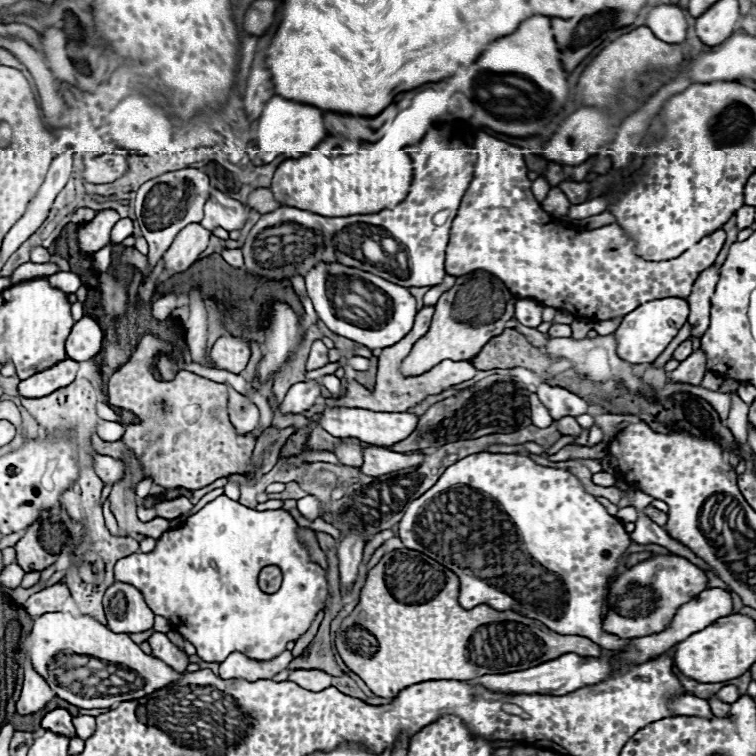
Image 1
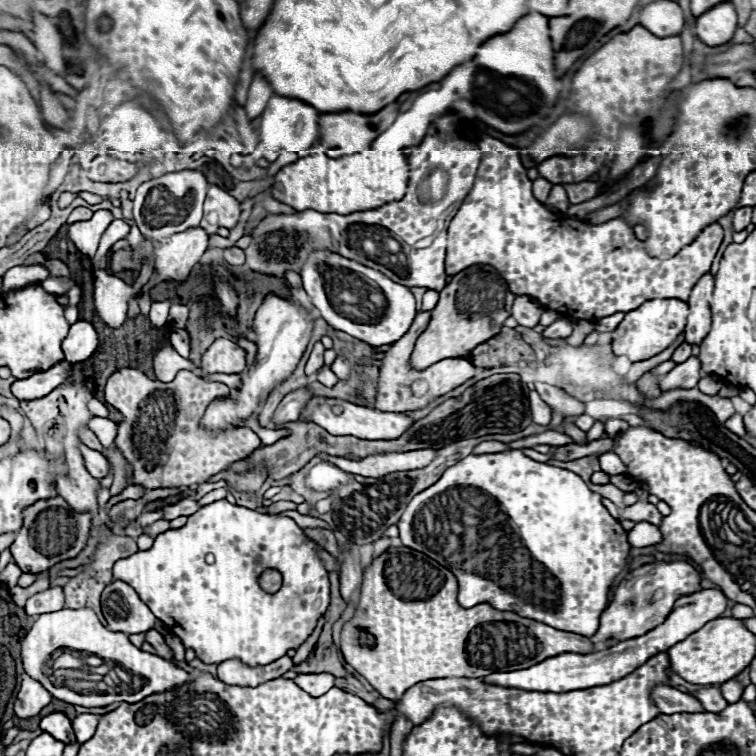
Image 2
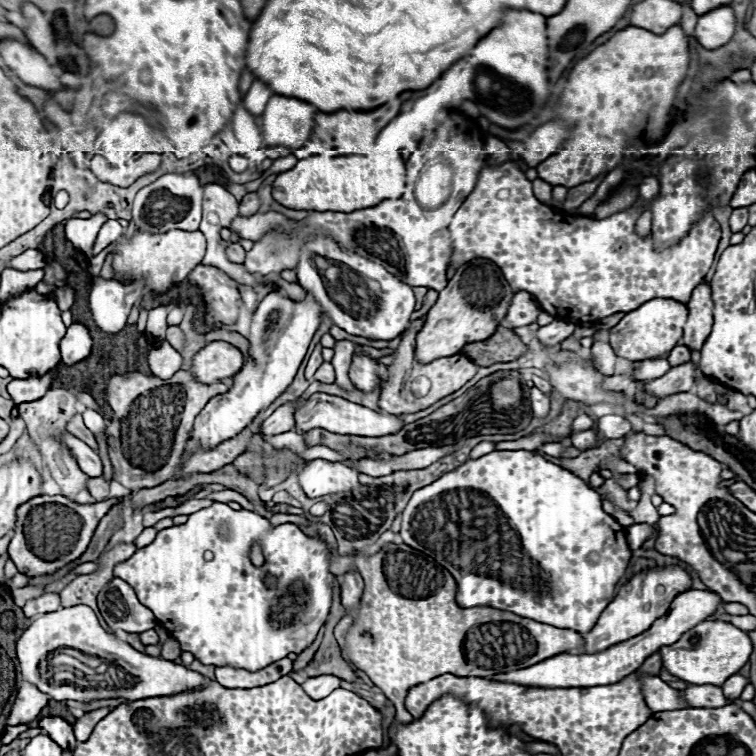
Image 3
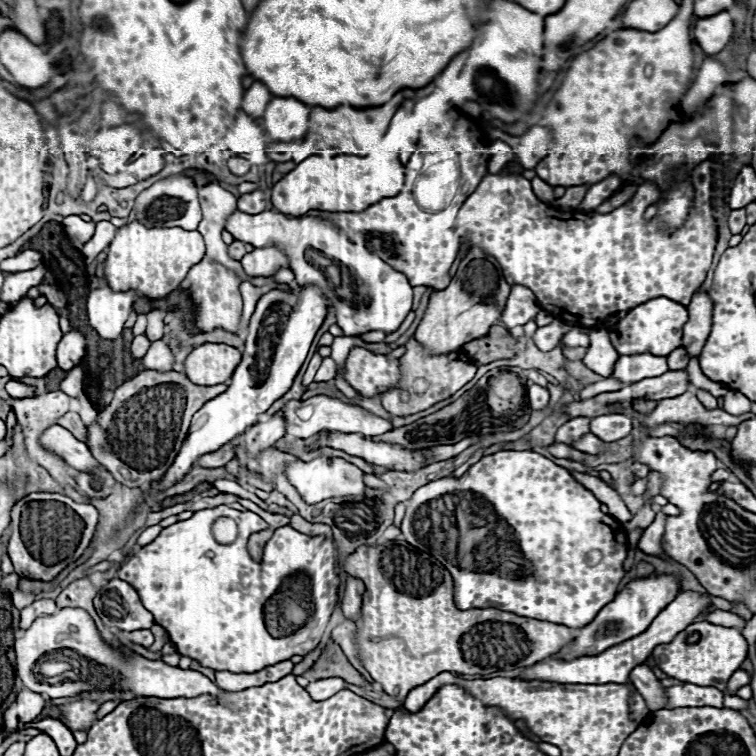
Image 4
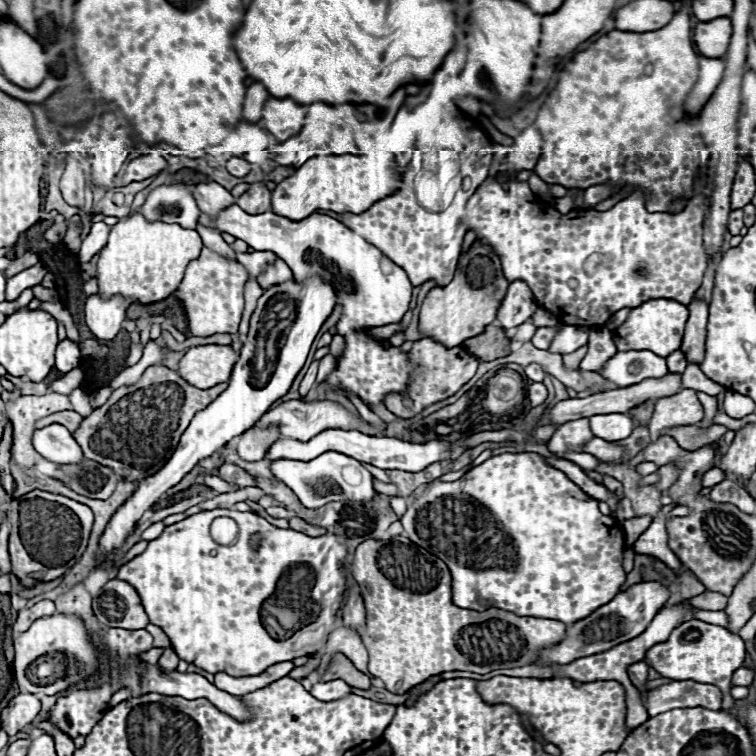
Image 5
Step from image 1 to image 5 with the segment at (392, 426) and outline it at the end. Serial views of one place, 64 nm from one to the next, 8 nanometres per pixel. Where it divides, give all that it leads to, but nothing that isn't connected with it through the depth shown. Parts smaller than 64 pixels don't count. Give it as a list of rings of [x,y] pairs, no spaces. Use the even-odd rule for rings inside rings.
[[[288,400],[288,402],[282,402],[278,408],[266,412],[258,422],[256,426],[258,428],[268,428],[276,424],[280,428],[280,434],[282,438],[292,438],[292,440],[310,440],[312,436],[316,436],[318,432],[324,432],[326,428],[342,428],[342,430],[358,430],[362,434],[382,434],[386,430],[386,424],[382,422],[380,426],[376,424],[370,424],[370,422],[364,422],[358,414],[352,414],[350,410],[346,410],[342,404],[338,402],[330,402],[330,400],[316,400],[316,402],[302,402],[302,400]]]

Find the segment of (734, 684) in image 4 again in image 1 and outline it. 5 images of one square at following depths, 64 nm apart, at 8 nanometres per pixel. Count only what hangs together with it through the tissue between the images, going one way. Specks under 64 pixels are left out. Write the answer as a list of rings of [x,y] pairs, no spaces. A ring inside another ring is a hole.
[[[724,686],[724,688],[720,688],[718,692],[716,692],[716,696],[718,696],[718,700],[722,700],[722,702],[726,702],[726,704],[734,704],[734,700],[738,700],[738,690],[736,690],[736,686]]]

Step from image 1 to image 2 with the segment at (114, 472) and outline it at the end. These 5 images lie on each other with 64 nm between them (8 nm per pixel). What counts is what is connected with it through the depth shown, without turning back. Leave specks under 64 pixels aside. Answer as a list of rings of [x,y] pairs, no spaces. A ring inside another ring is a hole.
[[[80,446],[82,454],[84,454],[84,462],[86,462],[86,468],[88,472],[94,476],[94,478],[106,478],[110,474],[110,462],[96,450],[90,450],[88,446]]]

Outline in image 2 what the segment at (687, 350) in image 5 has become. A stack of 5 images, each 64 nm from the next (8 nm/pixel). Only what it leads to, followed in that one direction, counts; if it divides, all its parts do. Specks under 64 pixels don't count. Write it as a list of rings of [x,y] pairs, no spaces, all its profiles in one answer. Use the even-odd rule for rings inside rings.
[[[706,272],[698,284],[692,288],[692,294],[688,298],[690,316],[686,324],[686,342],[688,344],[700,344],[704,336],[710,330],[710,296],[714,292],[714,276]]]

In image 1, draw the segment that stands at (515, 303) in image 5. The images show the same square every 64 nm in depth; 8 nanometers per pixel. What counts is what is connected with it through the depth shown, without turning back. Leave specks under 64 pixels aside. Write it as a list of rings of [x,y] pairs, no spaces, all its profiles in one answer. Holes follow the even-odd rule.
[[[520,298],[516,302],[516,320],[524,326],[536,328],[542,324],[542,304],[536,300],[524,300]]]

